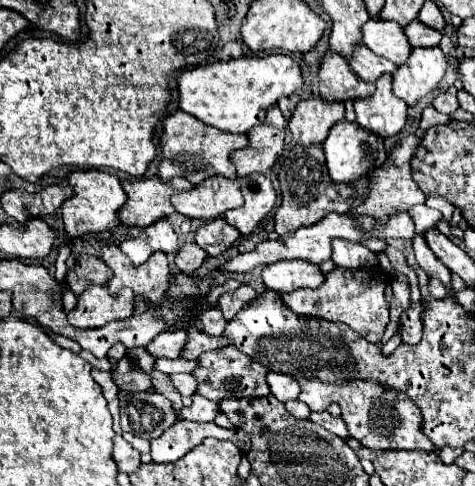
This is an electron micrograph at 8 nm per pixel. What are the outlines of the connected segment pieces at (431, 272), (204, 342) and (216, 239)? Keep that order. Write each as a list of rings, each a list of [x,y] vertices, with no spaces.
[[[414,236],[412,240],[412,248],[414,248],[414,254],[416,254],[416,262],[418,266],[432,278],[438,278],[440,282],[444,282],[444,286],[450,288],[450,270],[434,256],[434,252],[428,248],[424,236]]]
[[[194,328],[194,330],[188,332],[188,340],[186,340],[186,346],[180,352],[180,358],[196,360],[202,352],[218,350],[218,348],[222,348],[226,344],[230,344],[230,342],[224,336],[206,336],[202,330]]]
[[[218,218],[218,220],[202,224],[196,230],[194,240],[204,252],[208,252],[208,256],[220,256],[240,237],[240,232],[234,226],[226,224],[226,220],[222,220],[222,218]]]

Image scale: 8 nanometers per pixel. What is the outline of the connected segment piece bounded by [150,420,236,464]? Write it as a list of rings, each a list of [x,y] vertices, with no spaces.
[[[178,420],[160,438],[150,442],[150,456],[152,456],[152,462],[170,464],[182,458],[188,450],[198,446],[208,436],[214,436],[218,440],[232,440],[234,434],[236,434],[234,430],[220,428],[214,422],[202,424],[202,422]]]

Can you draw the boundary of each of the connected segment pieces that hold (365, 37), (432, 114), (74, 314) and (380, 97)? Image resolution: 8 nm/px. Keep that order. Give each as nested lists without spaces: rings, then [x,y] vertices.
[[[372,18],[362,26],[362,44],[368,46],[376,56],[384,56],[396,66],[404,64],[412,50],[400,24]]]
[[[428,106],[428,108],[424,108],[424,112],[422,112],[420,130],[422,130],[422,132],[426,132],[426,130],[428,130],[428,128],[432,128],[432,126],[438,126],[438,124],[448,124],[448,122],[450,122],[450,116],[440,114],[440,112],[436,112],[432,106]]]
[[[92,286],[78,296],[78,304],[68,312],[68,322],[74,328],[100,328],[112,320],[124,320],[132,314],[134,292],[122,288],[118,296],[112,296],[106,286]]]
[[[392,74],[376,80],[376,90],[366,100],[354,100],[356,122],[380,138],[396,136],[408,118],[408,106],[392,94]]]

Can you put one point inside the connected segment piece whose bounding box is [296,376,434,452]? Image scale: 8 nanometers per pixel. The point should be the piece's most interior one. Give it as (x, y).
(380, 419)

